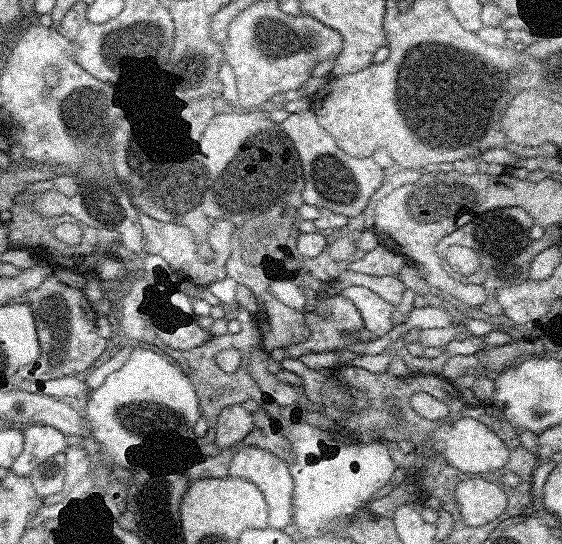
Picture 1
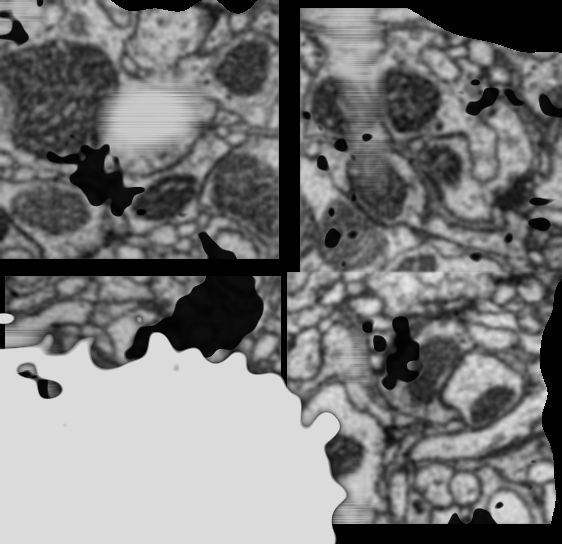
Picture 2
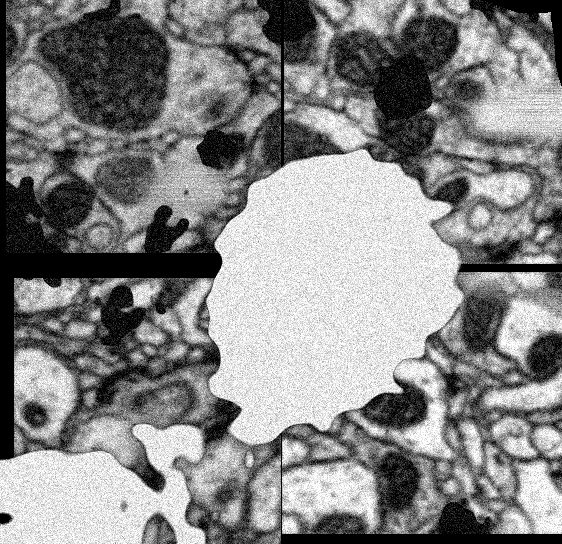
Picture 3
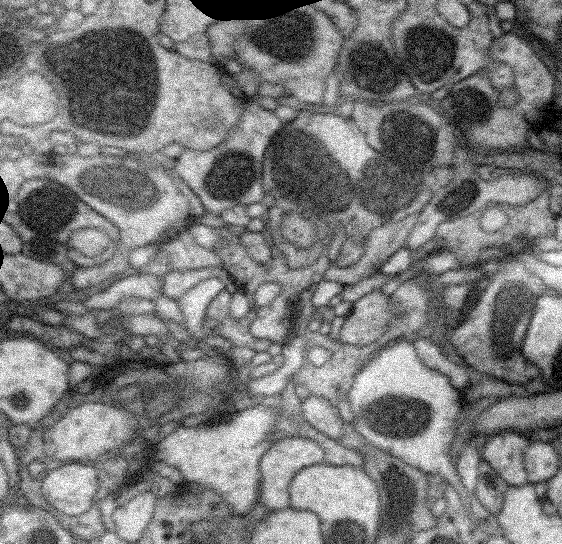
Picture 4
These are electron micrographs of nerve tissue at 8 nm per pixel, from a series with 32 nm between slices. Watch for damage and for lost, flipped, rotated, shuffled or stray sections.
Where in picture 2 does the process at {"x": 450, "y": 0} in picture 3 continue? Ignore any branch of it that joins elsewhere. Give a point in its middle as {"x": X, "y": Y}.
{"x": 436, "y": 59}

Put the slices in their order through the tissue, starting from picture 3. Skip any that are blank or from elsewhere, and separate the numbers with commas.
3, 2, 4, 1

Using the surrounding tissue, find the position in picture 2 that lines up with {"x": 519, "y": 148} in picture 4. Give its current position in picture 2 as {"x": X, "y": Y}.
{"x": 484, "y": 228}

